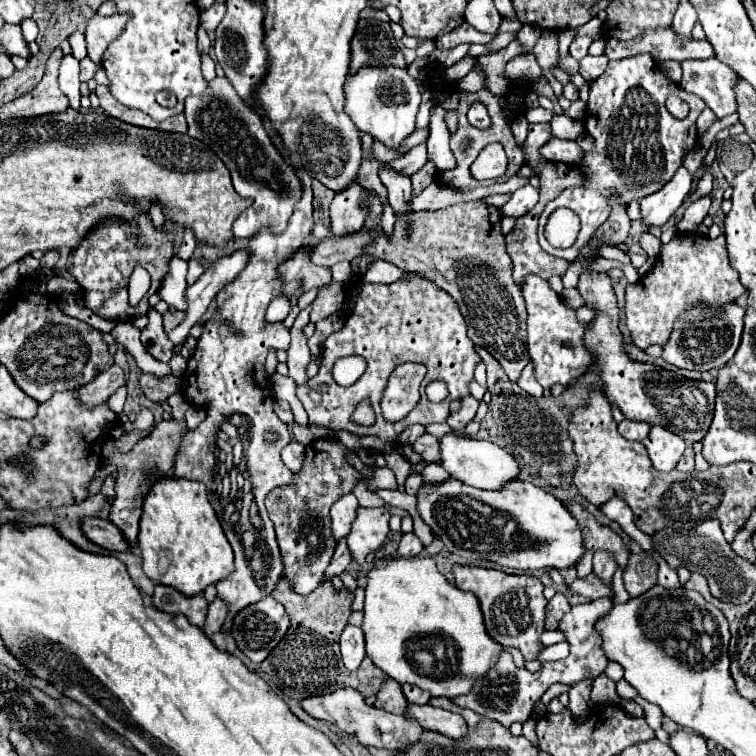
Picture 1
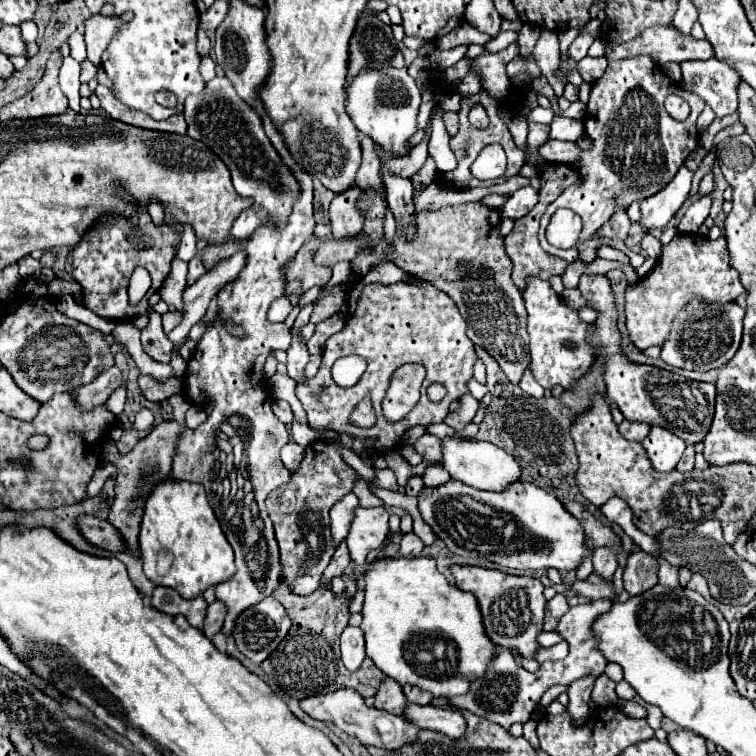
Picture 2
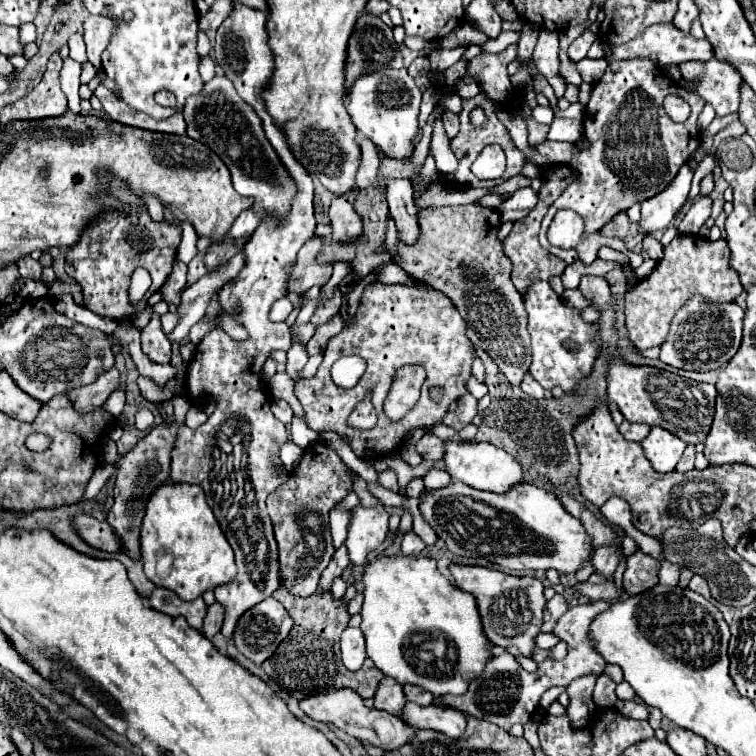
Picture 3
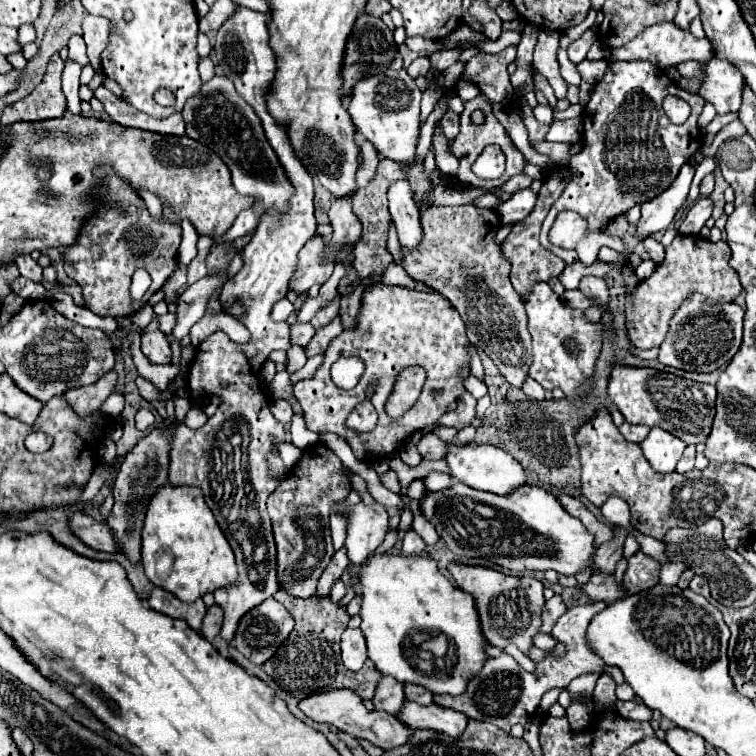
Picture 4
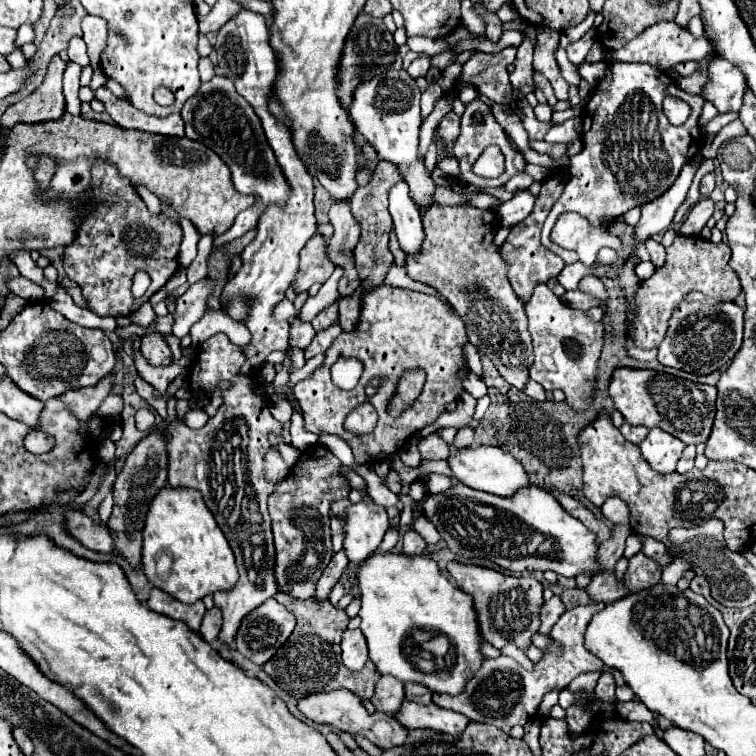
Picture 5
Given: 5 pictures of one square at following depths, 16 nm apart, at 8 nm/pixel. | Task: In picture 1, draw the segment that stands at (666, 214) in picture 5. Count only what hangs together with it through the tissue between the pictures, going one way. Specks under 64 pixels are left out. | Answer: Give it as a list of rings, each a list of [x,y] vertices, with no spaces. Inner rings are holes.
[[[680,168],[678,174],[660,192],[640,200],[644,226],[646,228],[664,226],[682,206],[684,198],[690,192],[690,184],[692,184],[692,174],[686,168]]]

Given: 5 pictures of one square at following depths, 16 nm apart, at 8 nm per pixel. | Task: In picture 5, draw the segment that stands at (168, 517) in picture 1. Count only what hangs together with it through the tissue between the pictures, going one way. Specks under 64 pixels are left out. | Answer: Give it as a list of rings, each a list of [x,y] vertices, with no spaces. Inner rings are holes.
[[[162,488],[160,496],[152,500],[144,526],[142,568],[156,588],[184,604],[194,604],[196,600],[222,590],[228,592],[238,582],[234,554],[228,548],[224,534],[220,532],[214,516],[202,504],[200,494],[188,492],[188,488],[178,488],[176,492],[172,492],[172,488]],[[160,558],[166,558],[170,566],[158,568]]]

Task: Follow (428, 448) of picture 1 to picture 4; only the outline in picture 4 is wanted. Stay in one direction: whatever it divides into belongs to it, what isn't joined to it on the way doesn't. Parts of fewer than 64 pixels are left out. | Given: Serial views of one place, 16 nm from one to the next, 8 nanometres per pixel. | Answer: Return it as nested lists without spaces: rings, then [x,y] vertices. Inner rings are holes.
[[[428,434],[420,438],[418,442],[418,452],[426,460],[442,460],[448,454],[448,446],[444,440],[440,440],[436,434]]]

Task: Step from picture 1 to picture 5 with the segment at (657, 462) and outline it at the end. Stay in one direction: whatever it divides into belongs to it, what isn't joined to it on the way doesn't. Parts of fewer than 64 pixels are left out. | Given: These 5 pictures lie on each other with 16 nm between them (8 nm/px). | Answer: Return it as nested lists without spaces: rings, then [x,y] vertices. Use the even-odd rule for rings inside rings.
[[[652,428],[646,440],[640,444],[640,452],[644,460],[656,472],[674,472],[682,450],[684,450],[684,444],[680,440],[664,434],[658,428]]]

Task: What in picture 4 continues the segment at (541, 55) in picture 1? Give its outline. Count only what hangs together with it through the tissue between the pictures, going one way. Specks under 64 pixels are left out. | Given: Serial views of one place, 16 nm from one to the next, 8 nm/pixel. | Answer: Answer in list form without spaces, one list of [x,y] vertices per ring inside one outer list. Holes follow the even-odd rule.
[[[547,28],[539,29],[537,44],[533,52],[533,65],[536,70],[548,78],[550,86],[554,88],[554,94],[558,100],[566,98],[568,84],[560,76],[559,64],[556,58],[559,49],[560,33]]]

